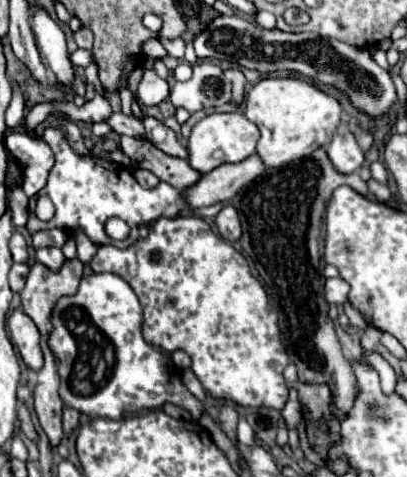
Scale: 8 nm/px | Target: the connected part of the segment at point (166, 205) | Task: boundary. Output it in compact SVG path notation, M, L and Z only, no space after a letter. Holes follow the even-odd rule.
M48 127L42 133L42 139L50 145L54 151L56 163L48 175L46 187L40 189L40 195L48 195L56 207L56 215L52 221L44 223L38 217L34 217L34 205L36 199L30 199L30 219L26 223L28 233L36 233L42 229L62 229L62 231L82 231L94 245L114 245L120 249L130 247L138 241L138 227L150 221L156 221L158 217L178 217L180 211L188 209L186 199L182 197L182 191L174 189L168 183L160 183L154 189L144 189L134 179L132 171L118 171L120 165L94 157L94 155L76 155L66 139L66 133L60 127ZM110 217L124 219L132 233L124 241L114 241L104 233L104 223Z

